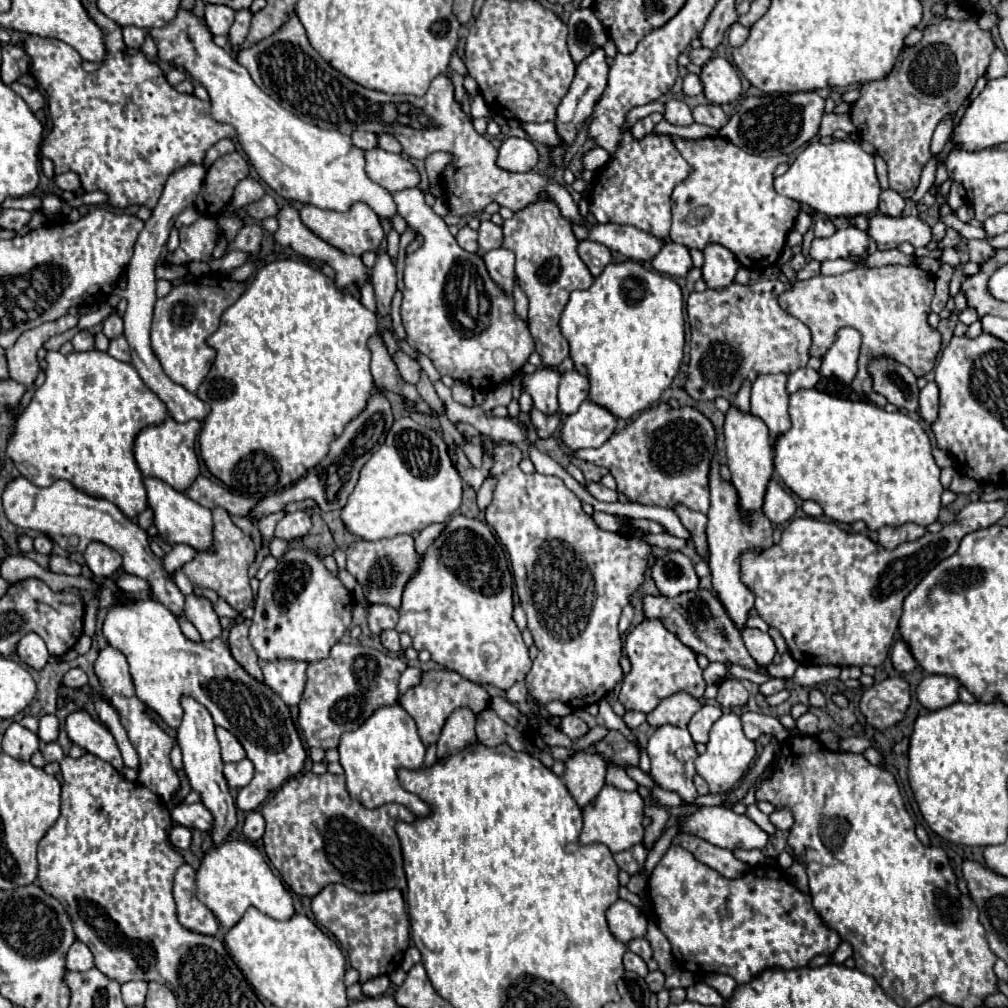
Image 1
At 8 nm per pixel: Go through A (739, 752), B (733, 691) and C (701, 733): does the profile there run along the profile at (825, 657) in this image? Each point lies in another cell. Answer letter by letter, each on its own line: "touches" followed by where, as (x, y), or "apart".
A: apart
B: apart
C: apart

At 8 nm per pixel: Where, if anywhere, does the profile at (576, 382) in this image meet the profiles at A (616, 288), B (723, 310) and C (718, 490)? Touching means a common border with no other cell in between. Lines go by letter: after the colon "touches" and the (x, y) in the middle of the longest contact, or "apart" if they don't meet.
A: touches (587, 378)
B: apart
C: apart

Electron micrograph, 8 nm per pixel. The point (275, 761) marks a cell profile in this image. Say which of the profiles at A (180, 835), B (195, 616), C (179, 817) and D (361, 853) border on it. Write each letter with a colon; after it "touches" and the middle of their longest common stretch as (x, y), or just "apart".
A: apart
B: touches (212, 638)
C: apart
D: touches (280, 787)

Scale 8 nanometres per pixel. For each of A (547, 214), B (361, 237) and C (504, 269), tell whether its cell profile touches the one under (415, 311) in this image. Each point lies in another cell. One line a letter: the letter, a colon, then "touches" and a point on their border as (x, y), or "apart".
A: touches (531, 335)
B: apart
C: touches (492, 278)

